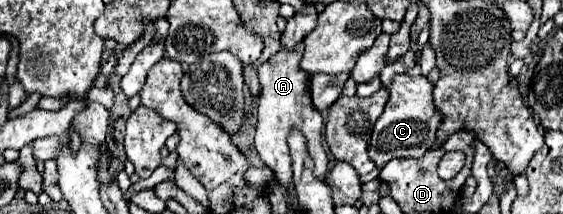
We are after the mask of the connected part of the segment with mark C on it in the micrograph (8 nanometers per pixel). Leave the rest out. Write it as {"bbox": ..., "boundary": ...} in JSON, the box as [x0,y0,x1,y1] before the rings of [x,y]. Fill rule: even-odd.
{"bbox":[368,75,440,167],"boundary":[[[396,75],[392,85],[388,87],[390,99],[384,107],[384,113],[378,117],[376,127],[370,137],[368,157],[376,163],[376,167],[384,167],[394,157],[414,157],[420,159],[430,147],[436,145],[434,133],[440,125],[440,113],[432,103],[432,85],[422,75]]]}

